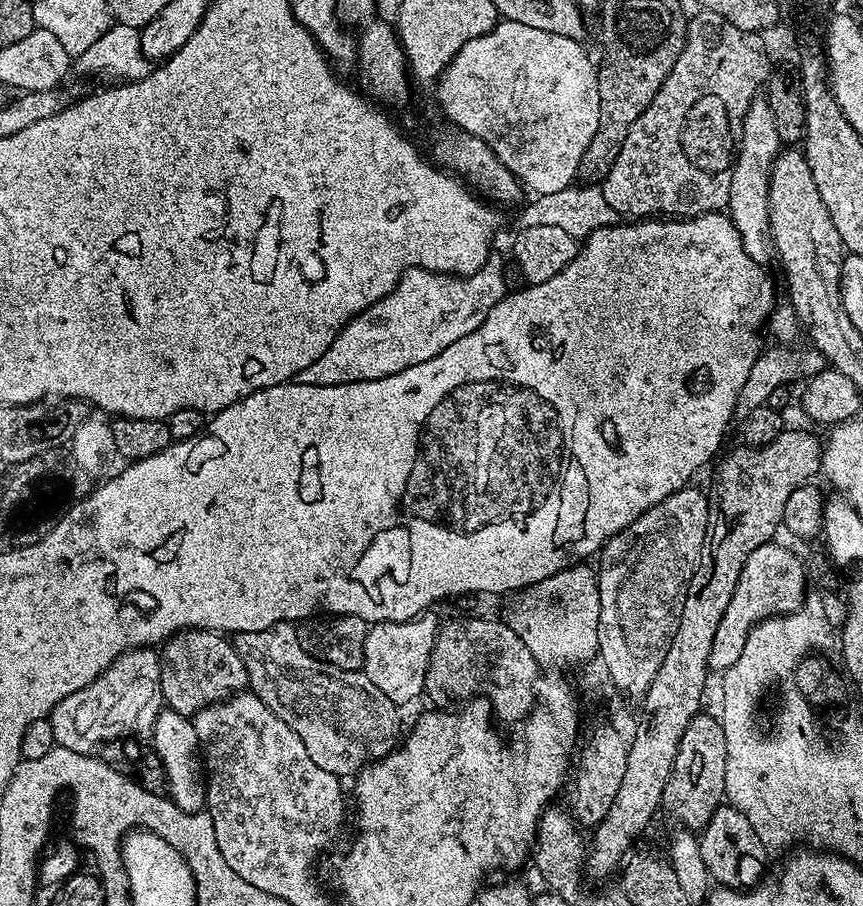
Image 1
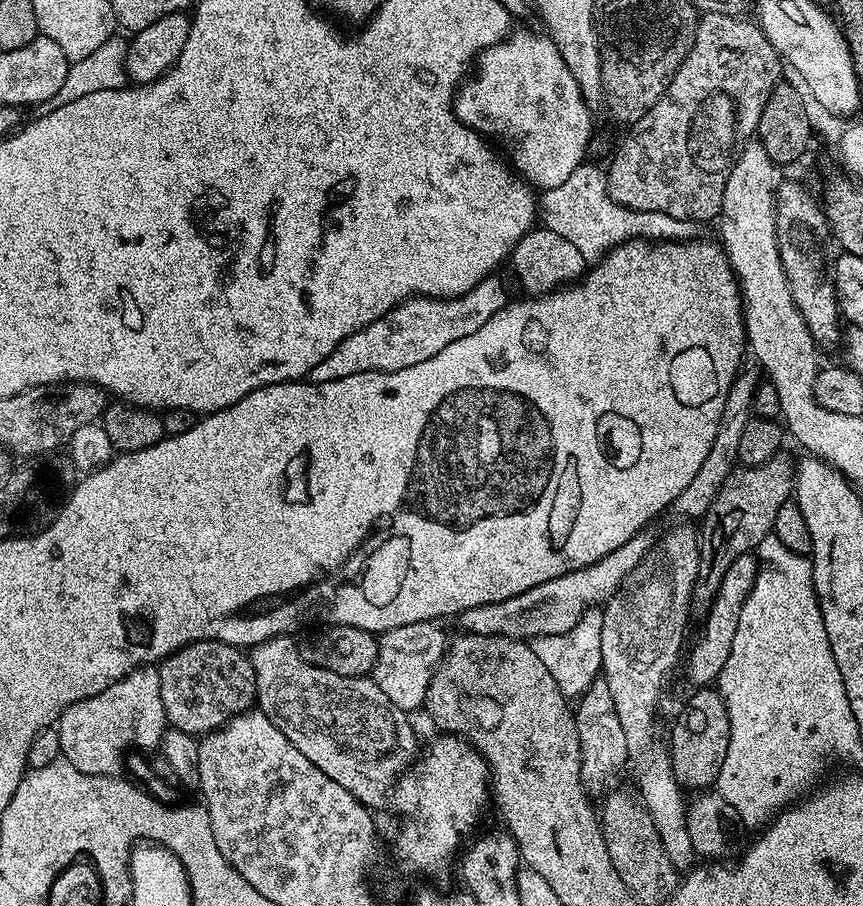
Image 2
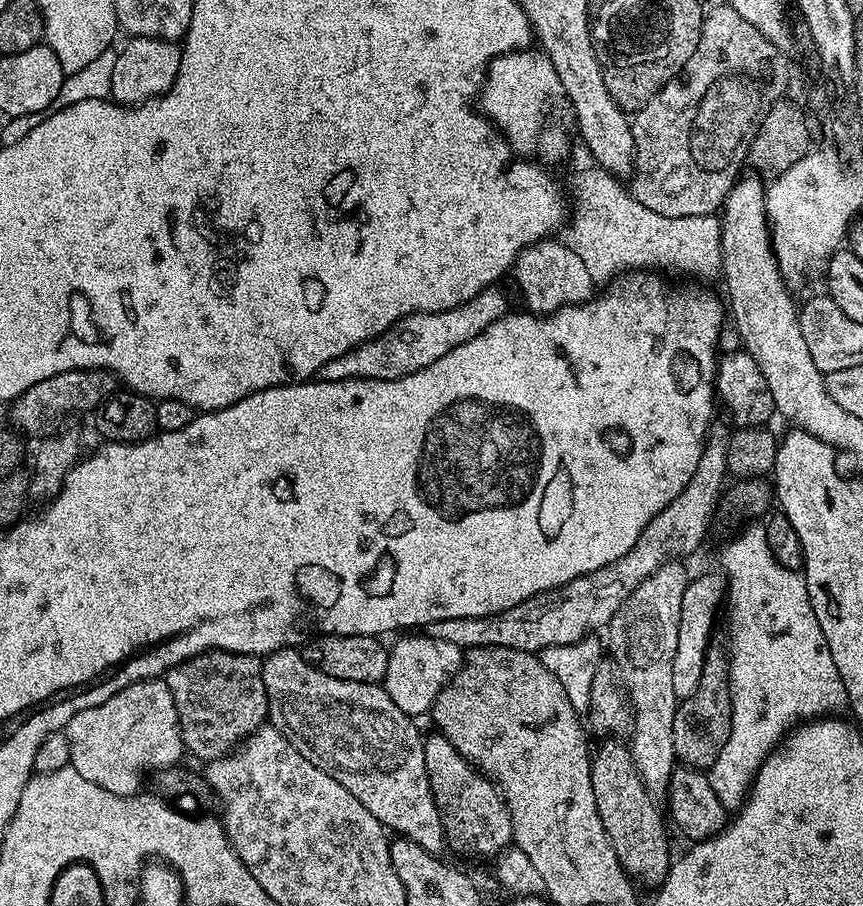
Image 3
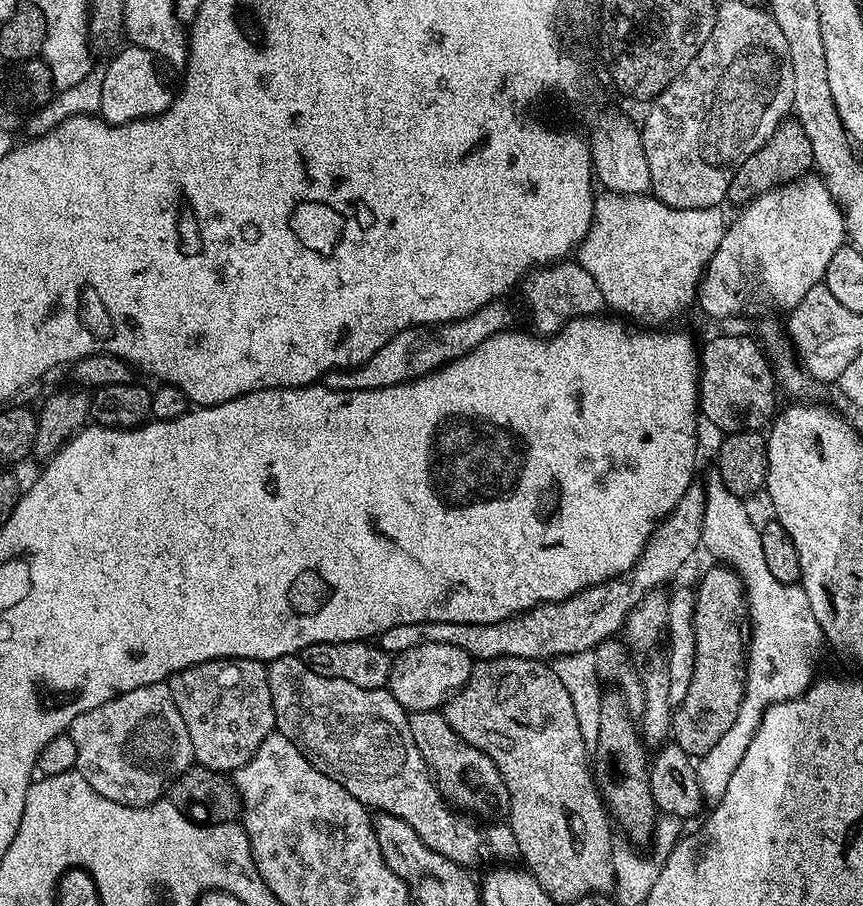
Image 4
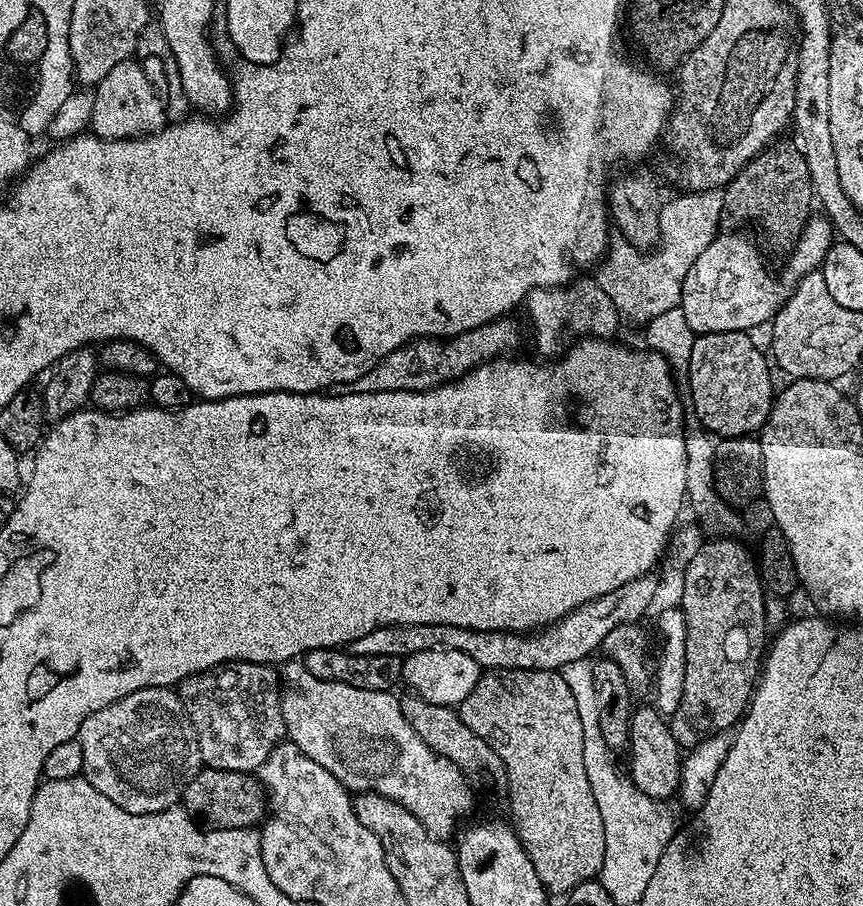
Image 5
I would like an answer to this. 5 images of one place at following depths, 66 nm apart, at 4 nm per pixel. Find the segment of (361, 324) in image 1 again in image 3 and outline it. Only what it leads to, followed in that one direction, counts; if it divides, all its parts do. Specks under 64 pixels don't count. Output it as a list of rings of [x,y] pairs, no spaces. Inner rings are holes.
[[[493,286],[482,290],[470,302],[445,312],[411,312],[394,326],[387,328],[382,335],[365,344],[351,348],[346,354],[326,362],[318,373],[322,380],[397,380],[400,376],[414,374],[442,358],[442,354],[450,354],[454,346],[462,346],[462,342],[470,342],[486,326],[498,322],[510,311],[508,300]]]

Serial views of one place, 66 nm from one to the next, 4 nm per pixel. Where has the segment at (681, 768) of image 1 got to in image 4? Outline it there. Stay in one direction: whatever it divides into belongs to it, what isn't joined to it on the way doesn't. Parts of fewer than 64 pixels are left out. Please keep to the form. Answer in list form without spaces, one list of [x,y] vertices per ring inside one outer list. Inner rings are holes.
[[[712,566],[708,573],[700,580],[700,585],[695,585],[695,612],[693,614],[693,630],[696,635],[696,649],[694,650],[694,666],[693,680],[689,684],[689,689],[686,690],[686,696],[680,704],[675,705],[672,714],[672,730],[670,733],[671,739],[679,746],[686,755],[693,758],[699,758],[705,752],[710,750],[710,746],[714,746],[714,742],[718,742],[718,738],[722,738],[722,734],[726,734],[726,730],[730,730],[730,726],[734,726],[734,718],[738,718],[738,710],[742,706],[742,698],[744,697],[744,674],[746,671],[746,637],[750,632],[748,623],[748,599],[744,593],[744,584],[740,581],[740,575],[733,570],[731,566]]]

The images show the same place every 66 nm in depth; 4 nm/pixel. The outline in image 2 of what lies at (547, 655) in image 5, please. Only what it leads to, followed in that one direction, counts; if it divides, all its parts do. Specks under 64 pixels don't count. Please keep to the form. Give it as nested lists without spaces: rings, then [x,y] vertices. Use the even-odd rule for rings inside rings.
[[[747,370],[741,371],[728,391],[728,397],[724,403],[724,413],[720,419],[718,430],[714,434],[714,446],[710,446],[710,454],[706,454],[702,466],[698,469],[698,474],[694,474],[694,482],[690,482],[690,486],[686,486],[686,490],[682,490],[682,494],[678,494],[674,505],[674,512],[677,512],[678,515],[702,518],[710,510],[718,490],[722,490],[722,482],[726,482],[726,478],[733,468],[737,467],[738,442],[742,439],[742,430],[746,426],[746,422],[753,419],[757,391],[758,383],[756,384],[755,374],[747,372]],[[636,540],[618,546],[606,558],[584,568],[575,568],[550,582],[542,582],[514,598],[502,602],[474,606],[461,612],[458,617],[461,633],[490,634],[491,636],[512,636],[515,640],[531,641],[538,636],[560,636],[578,623],[589,608],[603,606],[617,591],[625,578],[635,570],[638,563]]]

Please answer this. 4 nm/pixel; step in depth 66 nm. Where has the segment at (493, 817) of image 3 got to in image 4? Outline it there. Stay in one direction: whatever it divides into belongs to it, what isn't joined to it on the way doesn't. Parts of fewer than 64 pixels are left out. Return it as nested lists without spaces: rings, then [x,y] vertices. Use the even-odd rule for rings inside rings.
[[[443,711],[414,712],[408,717],[410,734],[414,734],[414,742],[428,764],[439,789],[453,805],[464,808],[477,808],[484,812],[487,808],[508,807],[508,791],[506,782],[502,782],[502,774],[498,774],[498,766],[482,750],[470,746],[446,722]]]

